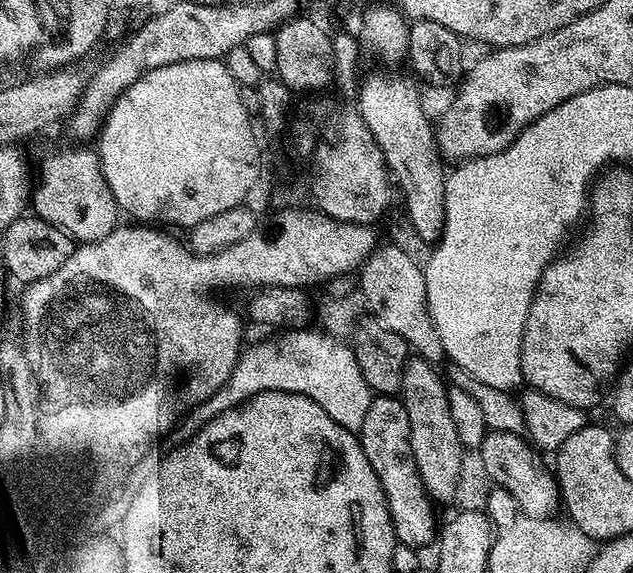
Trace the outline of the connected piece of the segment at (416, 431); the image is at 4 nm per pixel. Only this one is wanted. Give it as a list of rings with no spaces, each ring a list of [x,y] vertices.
[[[411,356],[406,361],[400,397],[408,412],[408,428],[412,456],[416,460],[416,468],[420,472],[420,480],[428,492],[430,501],[435,504],[453,503],[456,486],[460,479],[460,466],[464,451],[457,438],[455,421],[452,420],[448,404],[448,382],[437,374],[436,366],[424,359]]]

